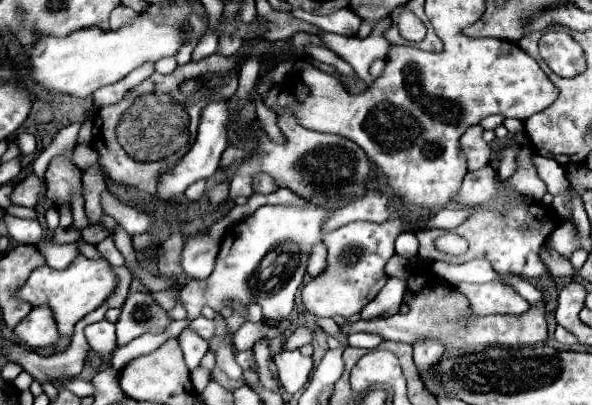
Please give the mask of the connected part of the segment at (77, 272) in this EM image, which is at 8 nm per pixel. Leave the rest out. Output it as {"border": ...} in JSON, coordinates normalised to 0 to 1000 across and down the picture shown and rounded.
{"border":[[[133,627],[130,642],[110,667],[93,667],[83,657],[63,662],[49,681],[49,691],[29,716],[29,731],[32,731],[32,741],[56,751],[56,760],[83,756],[83,765],[90,770],[90,790],[96,795],[100,830],[113,835],[123,825],[127,800],[144,775],[150,775],[171,756],[171,746],[188,726],[194,701],[198,701],[198,691],[194,691],[194,677],[188,672],[181,642],[150,642]]]}

